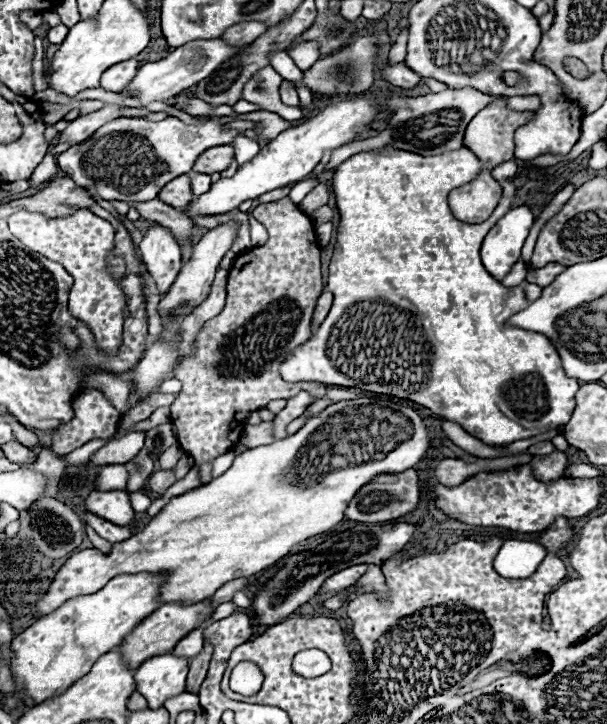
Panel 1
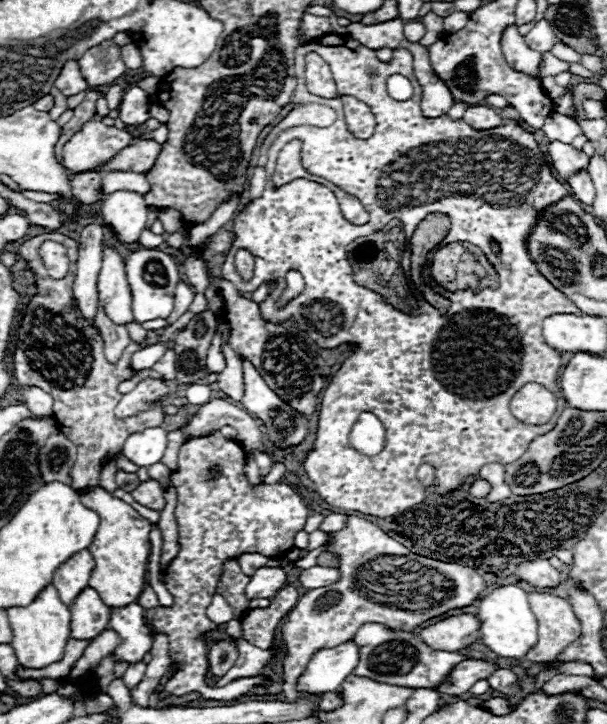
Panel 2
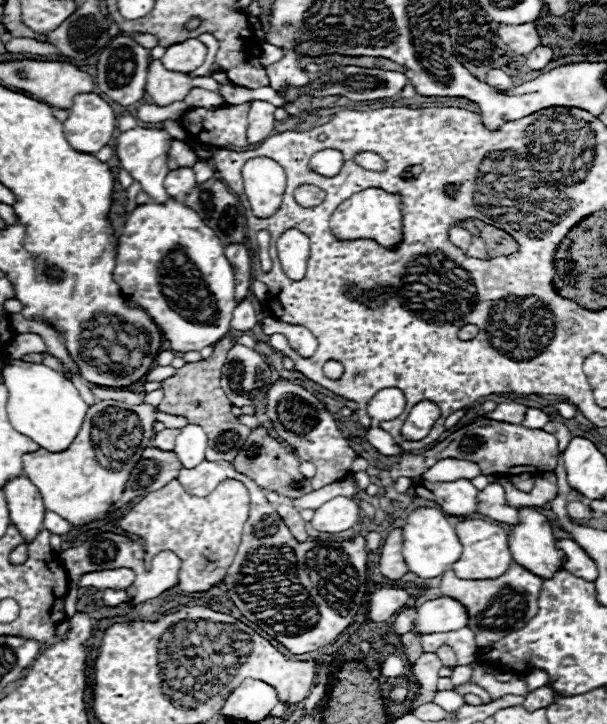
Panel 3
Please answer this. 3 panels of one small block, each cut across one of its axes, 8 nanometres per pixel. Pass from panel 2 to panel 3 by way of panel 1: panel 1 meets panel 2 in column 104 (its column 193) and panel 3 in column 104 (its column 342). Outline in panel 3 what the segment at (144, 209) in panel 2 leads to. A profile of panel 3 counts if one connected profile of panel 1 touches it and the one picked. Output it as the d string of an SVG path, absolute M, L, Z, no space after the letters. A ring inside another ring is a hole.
M88 92L74 98L72 108L68 108L68 118L62 124L72 148L96 154L114 138L116 116L106 100Z

